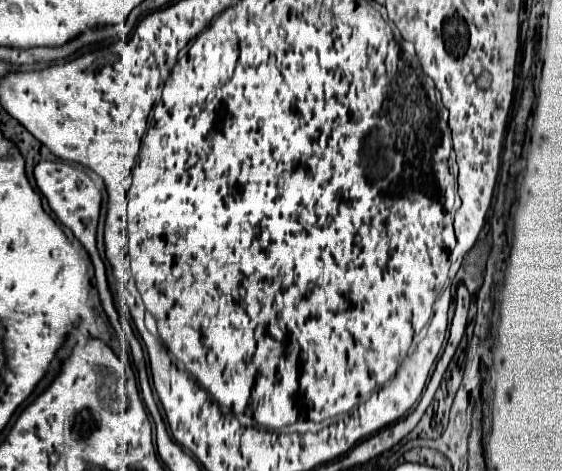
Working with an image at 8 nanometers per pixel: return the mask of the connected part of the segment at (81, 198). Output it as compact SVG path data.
M41 161L35 167L35 181L39 191L47 197L49 207L53 209L53 213L57 215L57 219L69 227L73 231L73 235L83 243L83 247L87 249L93 267L95 267L95 281L99 289L109 289L107 285L107 277L105 277L105 265L99 257L97 251L97 241L95 241L95 233L97 233L97 219L99 219L99 207L101 207L101 195L103 193L97 191L95 183L89 173L80 165L69 164L64 161Z

